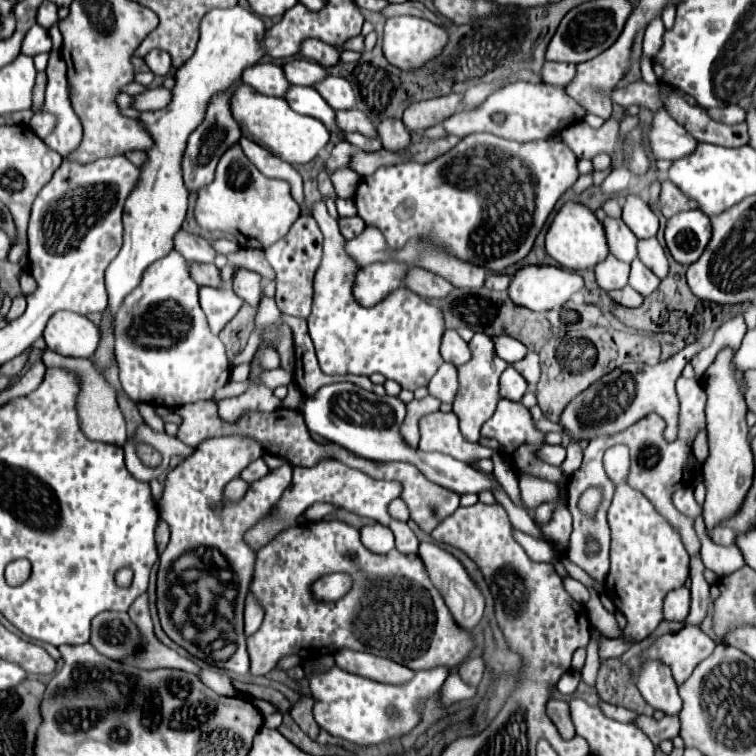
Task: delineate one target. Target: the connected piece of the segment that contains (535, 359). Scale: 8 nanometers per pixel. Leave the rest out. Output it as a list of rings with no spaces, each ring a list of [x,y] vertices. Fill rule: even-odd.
[[[529,352],[521,362],[515,362],[513,368],[521,372],[521,376],[527,380],[527,384],[533,388],[541,376],[541,366],[539,366],[539,356],[535,352]]]

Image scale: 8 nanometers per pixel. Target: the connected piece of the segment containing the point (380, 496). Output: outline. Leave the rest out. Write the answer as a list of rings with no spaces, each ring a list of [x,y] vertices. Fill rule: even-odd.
[[[321,460],[313,468],[293,468],[293,484],[285,490],[285,494],[281,496],[281,502],[277,502],[277,506],[259,524],[255,524],[253,528],[249,528],[249,532],[245,532],[245,542],[249,542],[249,546],[253,546],[253,552],[257,552],[261,546],[271,542],[279,532],[287,530],[287,524],[293,524],[311,504],[329,502],[333,506],[355,512],[359,516],[373,518],[375,522],[391,528],[397,550],[417,552],[419,540],[411,532],[411,528],[405,522],[399,522],[387,514],[387,504],[391,500],[399,498],[399,494],[401,494],[399,482],[375,482],[367,474],[361,474],[337,460]]]

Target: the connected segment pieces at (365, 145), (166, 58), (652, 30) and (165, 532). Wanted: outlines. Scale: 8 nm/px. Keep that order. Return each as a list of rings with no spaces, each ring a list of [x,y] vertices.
[[[343,134],[353,146],[357,146],[363,152],[373,152],[373,150],[381,150],[381,140],[379,138],[369,138],[363,134]]]
[[[151,50],[143,60],[149,66],[149,70],[157,76],[165,76],[171,70],[171,56],[163,50]]]
[[[661,16],[653,18],[653,22],[649,22],[647,30],[645,30],[645,40],[643,40],[643,52],[647,56],[655,56],[663,44],[663,22],[661,22]]]
[[[159,520],[157,524],[157,552],[159,554],[165,550],[167,542],[169,542],[169,526],[163,520]]]

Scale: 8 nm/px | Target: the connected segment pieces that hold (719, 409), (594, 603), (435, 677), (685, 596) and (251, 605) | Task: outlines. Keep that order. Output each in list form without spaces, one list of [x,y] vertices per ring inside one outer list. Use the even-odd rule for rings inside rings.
[[[721,350],[715,362],[703,374],[703,386],[707,392],[707,440],[709,456],[703,462],[703,484],[707,488],[703,518],[707,528],[713,528],[721,520],[733,516],[751,488],[753,482],[753,454],[749,448],[749,426],[745,422],[747,406],[737,386],[737,368],[733,364],[733,350]]]
[[[589,590],[591,592],[591,600],[587,604],[587,612],[589,612],[589,620],[591,624],[605,636],[605,638],[623,638],[623,630],[621,626],[617,624],[615,616],[609,614],[601,602],[599,602],[599,594],[595,590]]]
[[[333,666],[325,674],[313,674],[309,686],[317,700],[313,714],[317,724],[335,738],[343,738],[357,746],[375,746],[393,736],[405,734],[419,722],[419,704],[435,694],[447,678],[447,668],[421,670],[405,686],[387,686]],[[391,708],[395,710],[391,714]]]
[[[681,586],[673,592],[667,594],[663,602],[663,616],[665,620],[677,620],[681,622],[689,614],[689,604],[691,604],[691,594],[687,586]]]
[[[249,592],[249,594],[247,594],[247,600],[245,600],[245,634],[247,634],[247,636],[251,636],[253,632],[259,630],[259,626],[261,626],[261,622],[263,622],[263,616],[265,616],[265,612],[263,612],[261,604],[259,604],[257,598]]]

